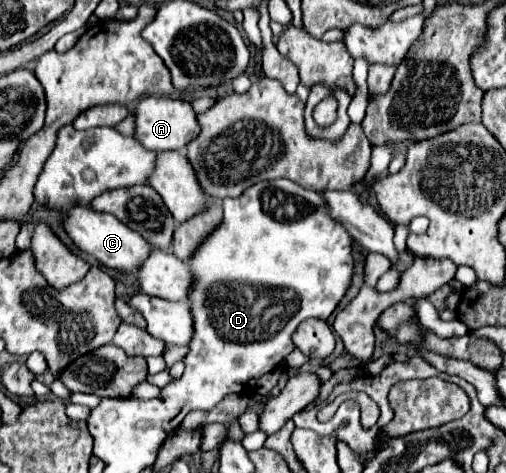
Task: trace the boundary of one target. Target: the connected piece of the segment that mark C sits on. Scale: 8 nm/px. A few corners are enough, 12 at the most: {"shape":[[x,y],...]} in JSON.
{"shape":[[75,206],[65,230],[81,252],[137,272],[153,246],[111,214]]}

